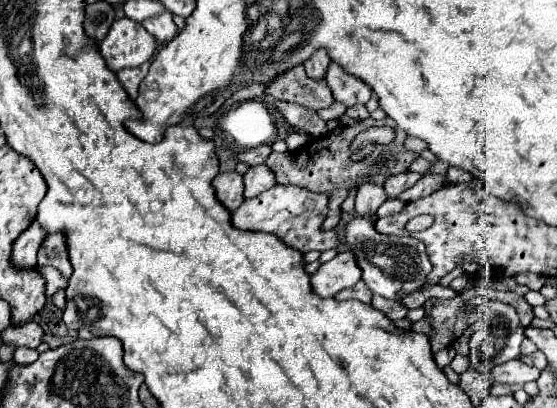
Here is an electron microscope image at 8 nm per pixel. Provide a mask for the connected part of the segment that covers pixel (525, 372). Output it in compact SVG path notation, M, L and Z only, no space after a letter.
M520 359L508 361L506 365L498 365L492 369L492 377L498 383L510 383L514 387L522 387L528 381L536 381L540 377L540 369L522 363Z

